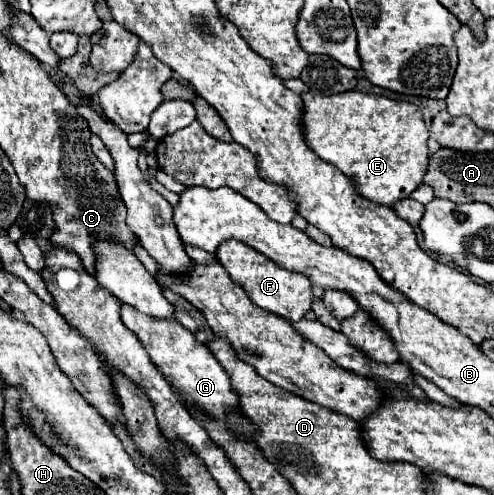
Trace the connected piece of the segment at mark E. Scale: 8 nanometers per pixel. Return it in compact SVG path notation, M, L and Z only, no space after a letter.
M346 91L340 95L314 95L302 93L304 101L304 135L314 153L338 167L342 173L356 179L356 189L370 201L380 205L394 205L406 199L424 181L424 171L428 169L428 129L422 119L418 105L408 101L394 101L382 95Z

